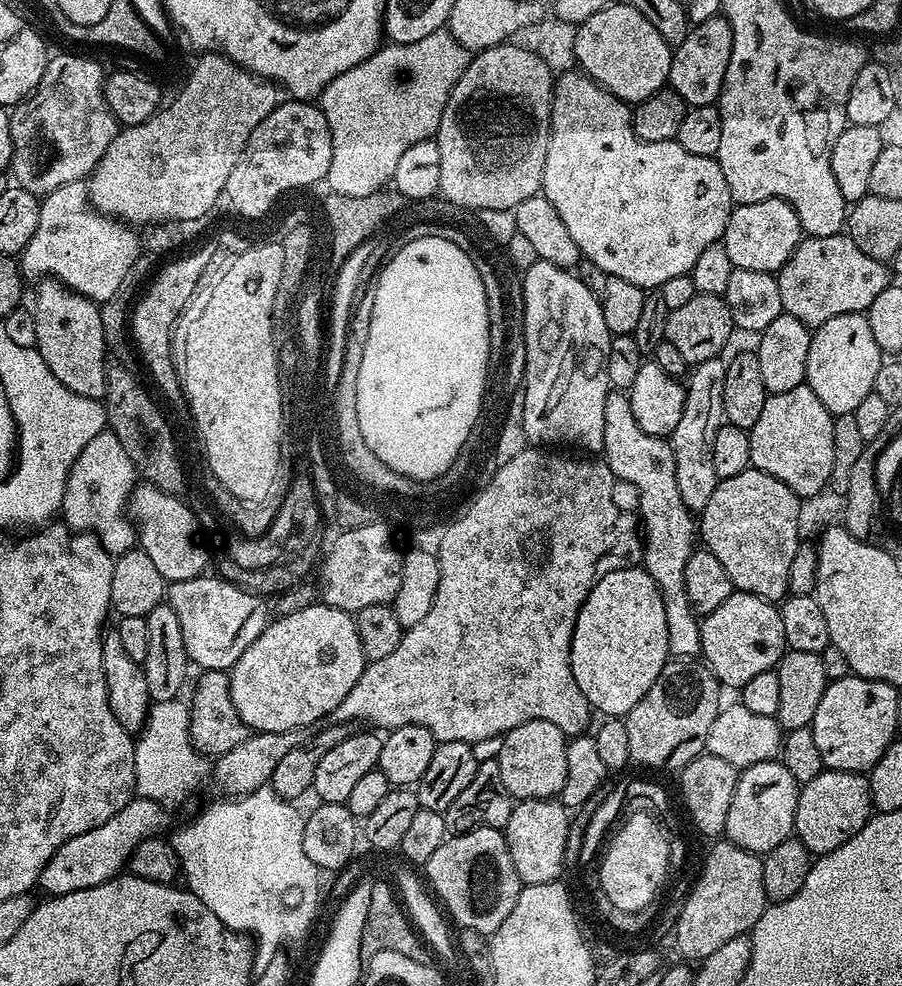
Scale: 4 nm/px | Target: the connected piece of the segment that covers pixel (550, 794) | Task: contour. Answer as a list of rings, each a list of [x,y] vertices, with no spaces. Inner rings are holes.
[[[526,722],[522,726],[514,726],[514,730],[504,733],[500,740],[499,762],[502,770],[502,786],[506,786],[513,801],[521,800],[550,800],[559,797],[562,782],[566,782],[566,746],[568,740],[554,722]]]

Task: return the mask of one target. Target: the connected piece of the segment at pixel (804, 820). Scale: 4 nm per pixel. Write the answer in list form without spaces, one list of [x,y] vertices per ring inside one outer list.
[[[826,770],[802,785],[796,807],[795,839],[801,840],[813,857],[838,850],[842,842],[850,842],[874,814],[867,775],[863,772]]]

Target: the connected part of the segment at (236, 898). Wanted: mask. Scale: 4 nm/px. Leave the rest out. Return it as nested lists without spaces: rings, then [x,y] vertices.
[[[263,786],[258,791],[252,792],[248,796],[241,796],[237,800],[220,798],[217,804],[210,805],[197,820],[190,821],[185,828],[178,829],[173,836],[170,836],[173,849],[180,860],[179,871],[182,873],[182,880],[188,891],[198,897],[202,906],[206,906],[206,910],[210,910],[210,914],[214,914],[214,918],[218,918],[218,922],[222,922],[231,932],[256,934],[256,936],[254,935],[254,964],[257,969],[270,966],[270,962],[283,949],[280,947],[287,940],[296,940],[299,936],[306,935],[308,927],[316,920],[316,911],[320,908],[320,876],[322,876],[322,872],[321,869],[314,866],[314,862],[310,862],[310,858],[306,858],[306,850],[302,850],[302,830],[305,817],[302,812],[300,816],[299,810],[295,807],[297,805],[293,801],[284,800],[271,786]]]

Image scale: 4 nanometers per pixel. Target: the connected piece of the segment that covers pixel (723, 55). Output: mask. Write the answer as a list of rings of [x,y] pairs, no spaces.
[[[722,14],[706,18],[706,22],[692,24],[686,38],[675,45],[670,62],[668,84],[691,107],[716,104],[726,78],[726,66],[730,66],[730,54],[734,46],[734,34],[730,22]]]

